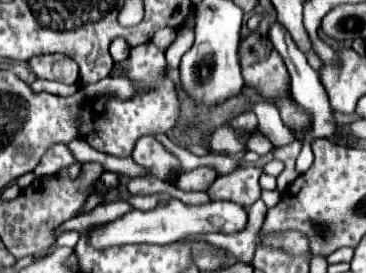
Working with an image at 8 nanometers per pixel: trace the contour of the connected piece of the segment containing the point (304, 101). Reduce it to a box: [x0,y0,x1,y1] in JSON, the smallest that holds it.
[270,22,336,174]

